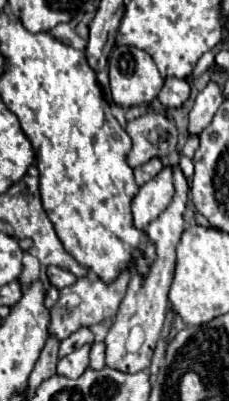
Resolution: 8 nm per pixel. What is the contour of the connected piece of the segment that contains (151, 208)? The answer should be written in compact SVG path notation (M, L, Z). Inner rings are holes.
M165 167L155 179L151 179L147 185L139 187L137 195L131 201L133 211L133 227L145 229L153 219L157 219L165 207L173 199L173 173L171 167Z

